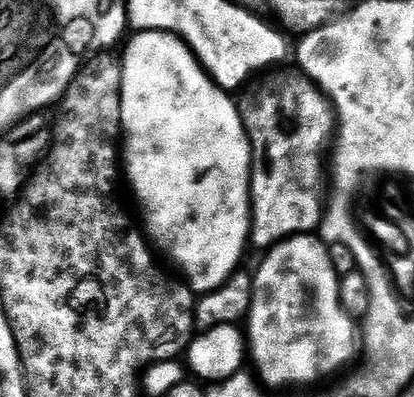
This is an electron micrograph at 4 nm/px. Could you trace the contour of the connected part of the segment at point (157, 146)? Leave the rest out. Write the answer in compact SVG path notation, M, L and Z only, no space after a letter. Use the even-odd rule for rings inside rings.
M144 30L135 33L130 43L125 43L126 51L120 54L122 64L122 95L120 96L121 137L126 138L124 146L124 178L130 181L130 190L137 202L192 202L192 180L206 178L212 184L230 186L236 180L250 180L250 142L246 139L242 121L238 115L239 103L233 102L231 95L214 83L202 68L202 63L194 57L194 51L178 37L165 30ZM206 143L215 148L204 150ZM233 150L243 150L238 156L220 156Z

